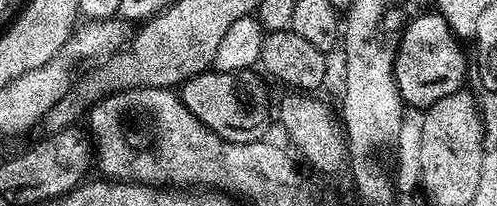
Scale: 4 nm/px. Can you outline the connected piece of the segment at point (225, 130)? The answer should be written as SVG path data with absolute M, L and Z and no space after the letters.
M207 71L188 78L180 86L182 101L216 135L226 141L235 141L243 145L259 140L256 130L266 121L266 93L262 89L254 90L241 76L233 73Z

